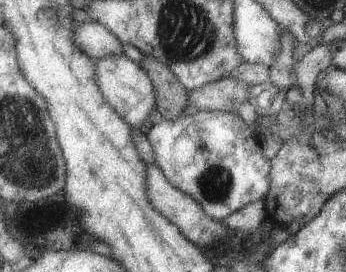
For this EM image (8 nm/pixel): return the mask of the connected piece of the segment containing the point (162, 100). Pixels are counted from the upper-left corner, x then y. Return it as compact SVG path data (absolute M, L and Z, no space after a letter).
M143 56L143 61L140 65L145 73L151 79L151 85L153 85L153 93L155 93L155 109L159 112L159 115L163 119L174 120L184 115L184 108L189 105L189 99L187 99L187 92L183 85L179 83L179 80L167 65L161 65L159 61L153 59L153 57Z

